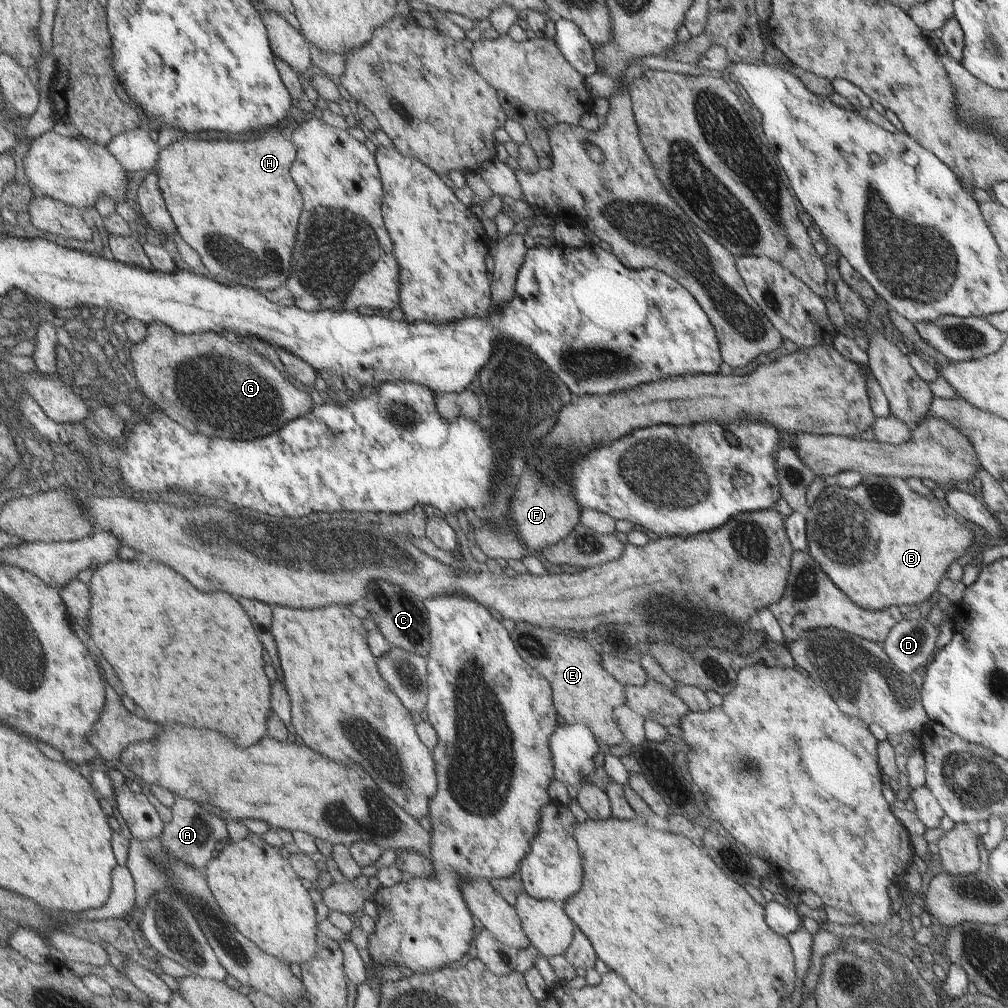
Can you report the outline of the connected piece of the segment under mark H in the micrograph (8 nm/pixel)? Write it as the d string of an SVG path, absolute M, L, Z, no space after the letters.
M267 129L263 138L251 140L251 142L243 142L243 144L241 142L201 142L201 140L190 138L190 136L195 135L187 134L187 136L183 136L178 141L174 140L171 146L161 150L157 165L160 187L162 188L167 208L178 226L179 234L200 255L203 267L206 267L210 274L218 280L227 280L233 282L233 284L239 283L246 287L253 286L253 289L266 293L281 288L283 285L287 286L292 271L293 248L295 248L299 218L301 218L301 212L303 212L303 196L301 196L301 192L299 192L299 188L297 188L295 179L291 174L291 168L298 159L297 145L293 140L287 140L278 129Z

